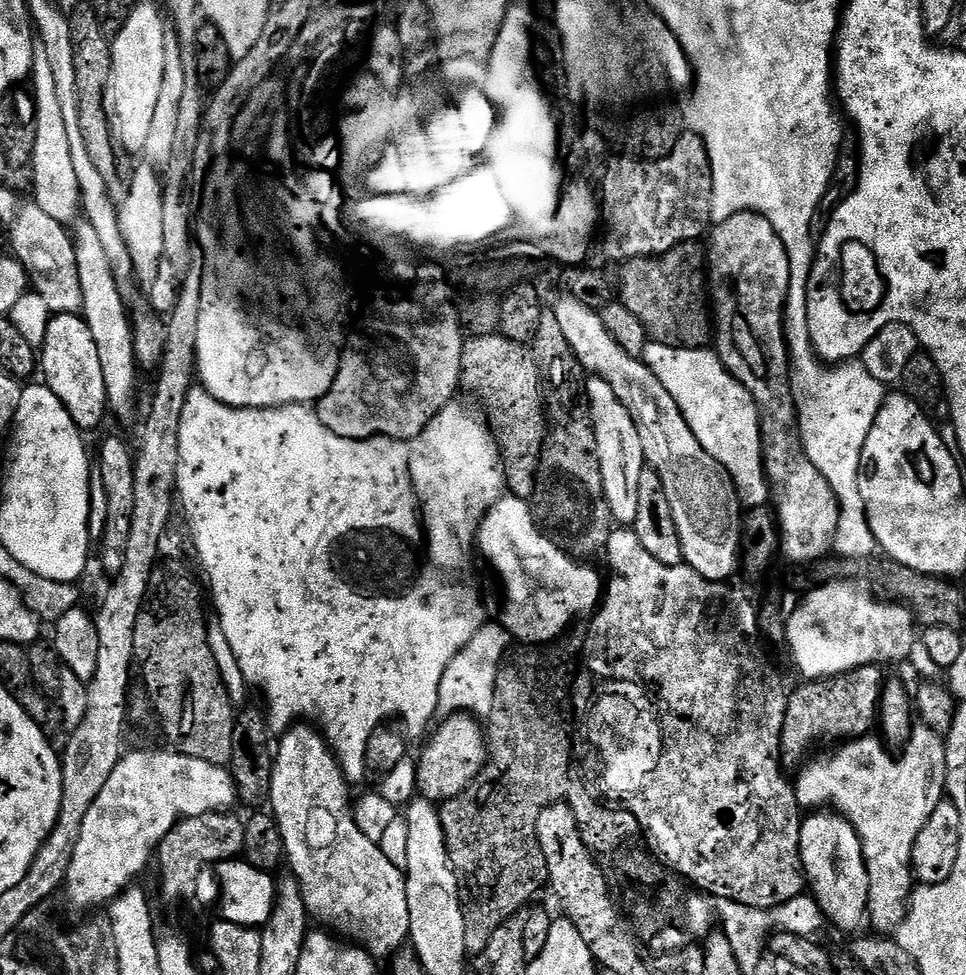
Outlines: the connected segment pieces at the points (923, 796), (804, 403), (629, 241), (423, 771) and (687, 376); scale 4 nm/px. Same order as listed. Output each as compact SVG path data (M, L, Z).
M916 726L912 729L912 735L908 737L908 743L903 745L900 757L895 760L890 753L887 752L889 749L886 747L885 741L883 739L877 738L875 740L875 735L869 734L866 736L861 736L859 738L853 738L847 742L841 743L840 748L836 753L833 754L829 760L816 760L804 773L800 776L800 781L795 781L794 791L796 794L796 803L800 806L805 806L804 804L820 803L816 805L820 806L831 806L839 815L843 816L849 824L855 828L858 838L860 839L860 845L864 851L864 865L868 871L868 911L866 913L867 919L872 920L872 924L877 928L875 930L880 934L892 934L895 933L896 929L899 928L902 921L904 921L904 916L908 912L908 902L914 891L914 877L912 874L912 850L914 848L914 842L918 838L918 834L922 830L922 826L926 826L926 822L930 822L930 814L934 814L934 810L940 805L941 800L945 799L946 796L946 781L945 776L947 774L946 768L946 754L945 754L945 743L942 741L941 733L936 732L932 728L925 726Z
M800 286L793 287L786 309L786 328L790 333L790 375L792 392L796 396L796 411L800 418L800 436L808 436L806 454L812 452L810 462L816 460L814 466L820 464L818 470L824 468L824 475L834 488L840 492L856 492L856 483L860 481L862 470L856 467L856 456L862 458L862 450L866 438L876 421L878 410L884 405L885 385L879 384L860 362L840 362L829 366L821 361L813 347L809 335L809 293Z
M688 131L681 135L671 154L660 160L590 157L583 163L584 172L589 176L587 179L598 193L603 231L604 228L608 231L608 237L604 240L604 252L610 259L616 260L615 262L633 260L638 256L660 256L671 251L676 244L699 241L699 236L703 237L706 229L713 223L712 191L715 183L712 181L712 162L704 140L693 132Z
M452 714L436 728L436 733L428 740L428 745L420 752L420 761L416 764L415 791L419 797L433 803L442 804L462 794L481 769L484 768L486 749L482 742L481 725L475 724L468 714Z
M648 342L642 359L658 378L658 382L662 382L662 386L666 386L666 390L670 390L670 398L674 398L674 402L678 402L678 410L686 418L686 422L690 426L694 438L698 438L702 450L706 450L706 454L714 457L724 468L731 483L735 486L735 495L737 497L738 495L748 496L751 492L765 491L766 477L760 442L760 415L752 395L724 369L724 363L720 357L711 351L689 348L686 352L688 361L685 364L672 364L672 356L674 356L674 350L670 346Z

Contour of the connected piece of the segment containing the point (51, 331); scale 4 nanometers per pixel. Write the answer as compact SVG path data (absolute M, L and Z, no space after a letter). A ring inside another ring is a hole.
M78 314L53 315L49 319L44 341L40 345L38 366L44 374L45 384L66 407L77 428L84 432L96 427L108 408L101 364L97 362L95 352L96 347L83 317Z

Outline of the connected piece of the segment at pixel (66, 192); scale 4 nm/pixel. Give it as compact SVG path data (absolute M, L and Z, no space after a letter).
M38 52L33 55L30 80L34 82L34 144L30 150L32 155L32 172L34 174L34 196L32 202L50 218L60 223L67 223L78 214L80 191L78 178L75 177L74 162L70 157L70 144L66 135L66 126L62 117L61 103L58 102L54 85L53 66L46 55Z

